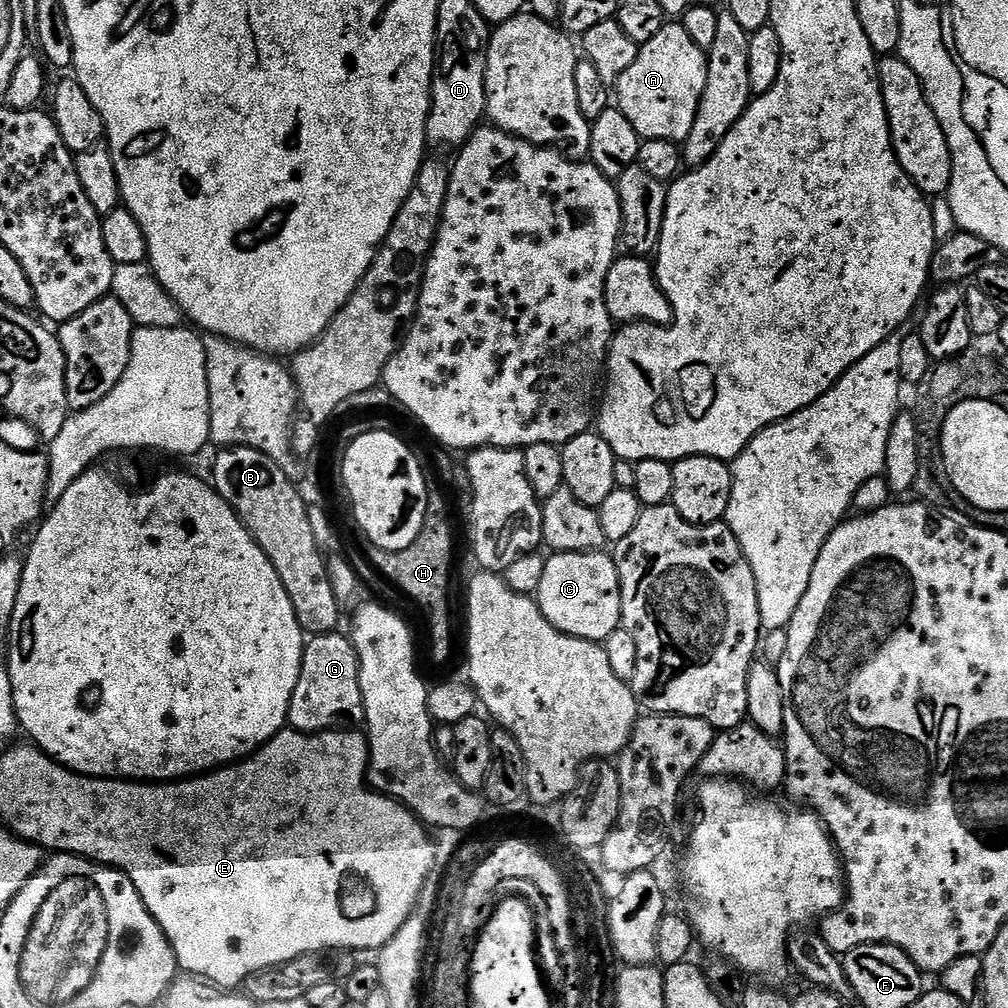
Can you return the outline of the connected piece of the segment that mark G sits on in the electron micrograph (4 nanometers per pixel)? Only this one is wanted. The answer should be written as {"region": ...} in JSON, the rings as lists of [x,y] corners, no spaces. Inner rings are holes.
{"region":[[[335,631],[330,634],[313,636],[304,645],[302,670],[298,674],[298,686],[294,686],[294,694],[290,698],[290,710],[288,711],[288,724],[295,728],[297,732],[315,734],[317,732],[352,730],[364,724],[360,659],[351,639],[347,635],[340,635],[339,631]]]}

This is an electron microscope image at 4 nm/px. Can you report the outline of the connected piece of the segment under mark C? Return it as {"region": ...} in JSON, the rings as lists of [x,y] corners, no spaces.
{"region":[[[607,551],[599,552],[557,552],[546,559],[546,571],[542,574],[542,586],[538,586],[535,601],[540,605],[542,614],[560,632],[577,636],[583,640],[603,642],[621,627],[620,611],[622,594],[620,593],[620,575],[616,569],[615,559],[607,556]]]}

